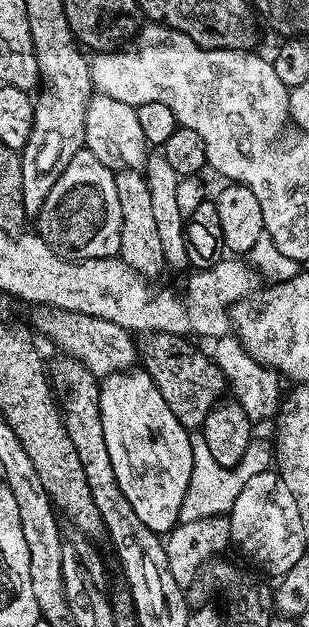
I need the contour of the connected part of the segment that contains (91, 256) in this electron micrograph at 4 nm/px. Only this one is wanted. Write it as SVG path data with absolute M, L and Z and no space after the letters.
M89 150L71 156L71 164L63 168L59 180L41 211L35 215L36 233L48 244L51 252L72 262L111 258L120 255L123 212L119 209L119 192L115 192L114 171L104 166Z

